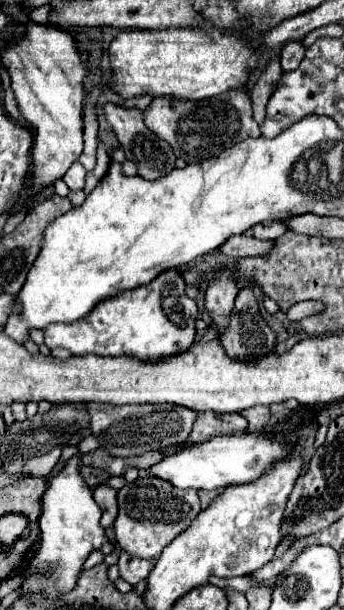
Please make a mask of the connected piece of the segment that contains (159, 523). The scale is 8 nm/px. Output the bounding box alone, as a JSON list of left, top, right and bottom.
[115,475,201,559]

